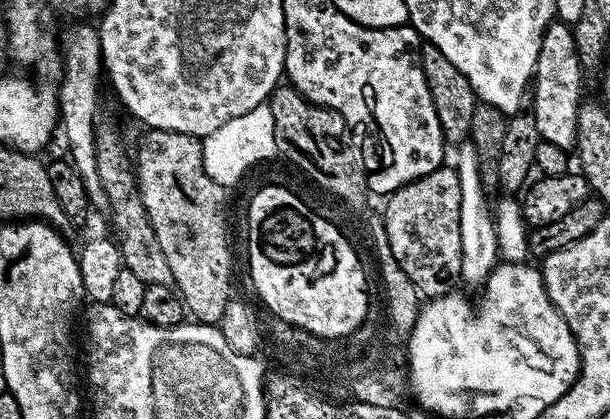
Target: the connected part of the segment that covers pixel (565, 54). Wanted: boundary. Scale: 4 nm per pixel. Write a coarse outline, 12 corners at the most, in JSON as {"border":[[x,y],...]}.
{"border":[[550,23],[532,80],[539,140],[578,142],[584,72],[571,24]]}

